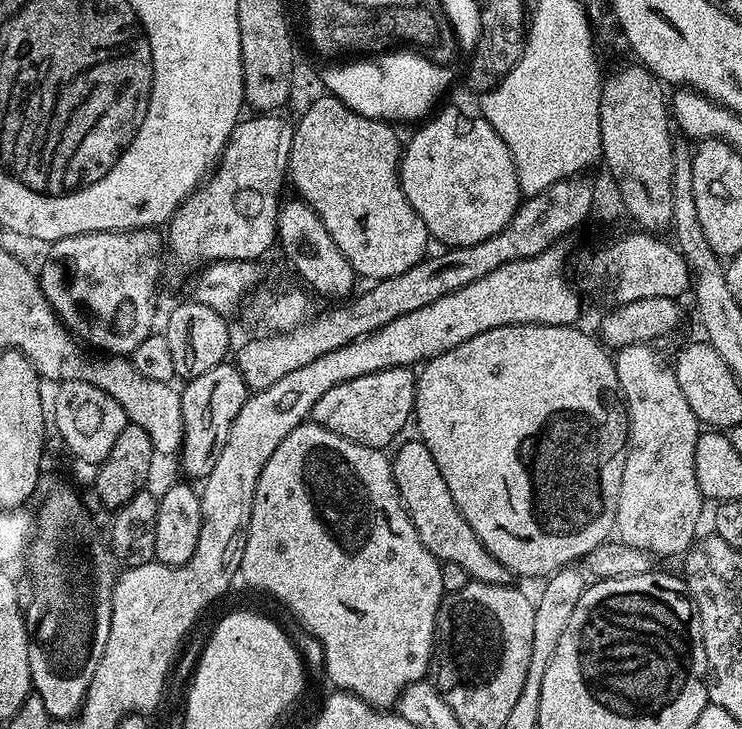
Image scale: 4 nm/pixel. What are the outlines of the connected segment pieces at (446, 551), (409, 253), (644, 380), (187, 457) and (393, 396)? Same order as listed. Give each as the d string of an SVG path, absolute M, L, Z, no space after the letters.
M418 438L408 440L400 449L396 456L391 457L392 473L394 482L398 486L398 494L410 514L410 522L414 522L414 530L418 530L418 538L430 554L434 554L441 562L454 562L466 570L466 574L476 582L481 584L512 584L514 577L486 546L470 530L470 522L462 518L454 498L450 498L450 489L442 479L442 470L434 463L434 457L430 455L430 450Z
M321 94L308 110L300 114L295 125L288 155L291 187L293 184L300 191L297 192L299 199L318 214L330 238L334 238L334 246L342 250L357 277L364 279L365 276L368 282L394 278L394 274L406 274L410 266L425 259L430 237L400 185L402 140L396 137L393 125L359 116L336 97L327 94Z
M628 345L614 356L619 386L628 409L628 453L626 470L622 470L622 494L618 494L618 514L615 531L622 544L646 551L653 558L659 556L683 557L697 539L700 507L706 504L700 495L694 470L694 450L702 431L694 410L683 397L675 371L662 362L651 345Z
M232 362L214 366L214 370L198 374L183 386L180 410L184 419L184 472L188 476L203 478L214 470L214 462L218 462L218 454L222 454L222 446L226 446L226 434L230 434L230 426L234 426L234 418L238 418L238 410L242 410L248 400L250 389Z
M411 367L387 368L381 372L366 374L364 377L352 378L348 382L334 386L327 390L318 402L314 403L311 423L321 424L326 430L338 434L355 444L361 444L367 448L387 449L387 444L403 430L409 427L416 407L416 378L417 373Z

